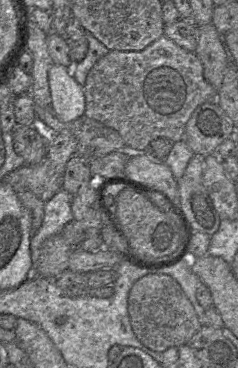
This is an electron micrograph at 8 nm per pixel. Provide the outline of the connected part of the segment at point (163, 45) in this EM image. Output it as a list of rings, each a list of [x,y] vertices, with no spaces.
[[[164,35],[141,51],[109,51],[106,55],[102,56],[90,69],[86,77],[86,82],[83,86],[83,90],[85,95],[84,114],[87,117],[102,123],[106,127],[117,131],[130,152],[144,152],[149,143],[157,138],[166,138],[171,142],[184,140],[185,126],[193,111],[203,103],[216,102],[218,91],[206,81],[204,77],[203,65],[200,59],[196,56],[195,52],[184,50]]]

